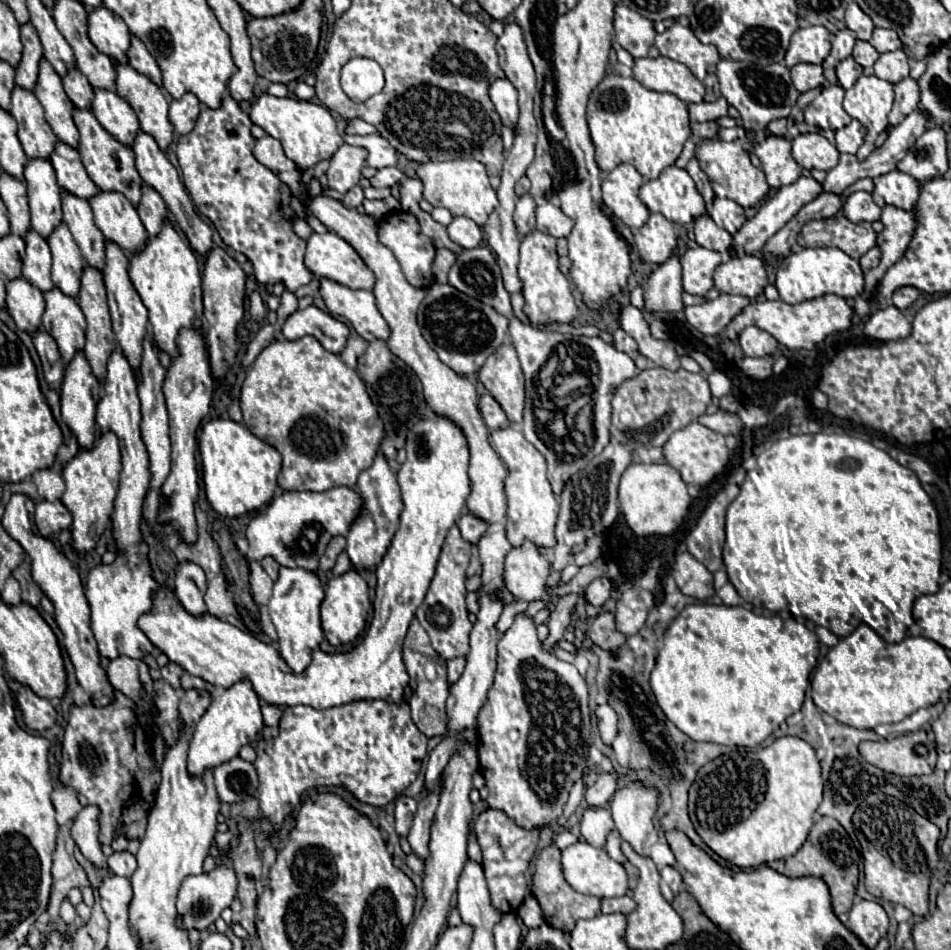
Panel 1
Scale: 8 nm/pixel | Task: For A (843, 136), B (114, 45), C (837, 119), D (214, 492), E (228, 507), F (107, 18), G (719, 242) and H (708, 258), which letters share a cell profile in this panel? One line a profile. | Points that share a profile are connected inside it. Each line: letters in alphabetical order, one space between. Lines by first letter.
A
B F
C
D E
G
H

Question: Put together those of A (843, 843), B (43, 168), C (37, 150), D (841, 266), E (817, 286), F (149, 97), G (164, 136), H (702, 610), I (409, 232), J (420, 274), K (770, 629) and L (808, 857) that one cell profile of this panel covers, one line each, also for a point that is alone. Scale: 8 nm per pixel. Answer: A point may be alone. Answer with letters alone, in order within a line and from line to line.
A L
B
C
D E
F G
H K
I J

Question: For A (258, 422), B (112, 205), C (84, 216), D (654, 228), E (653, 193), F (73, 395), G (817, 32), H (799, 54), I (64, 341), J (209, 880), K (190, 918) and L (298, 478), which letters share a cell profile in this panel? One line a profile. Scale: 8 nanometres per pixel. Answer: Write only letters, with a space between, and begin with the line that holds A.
A L
B
C
D
E
F
G H
I
J K

